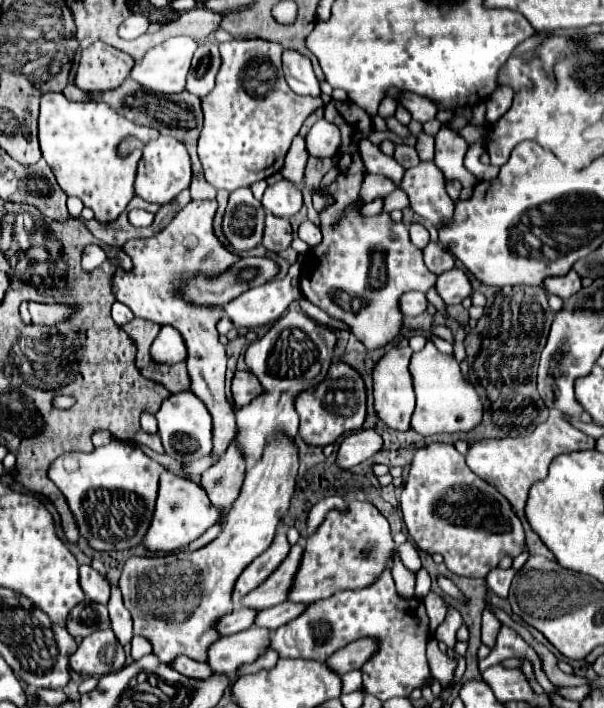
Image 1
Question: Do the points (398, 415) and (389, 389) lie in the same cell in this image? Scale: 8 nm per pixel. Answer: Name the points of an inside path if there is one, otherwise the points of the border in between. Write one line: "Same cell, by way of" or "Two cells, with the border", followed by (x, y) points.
Same cell, by way of (389, 403)

